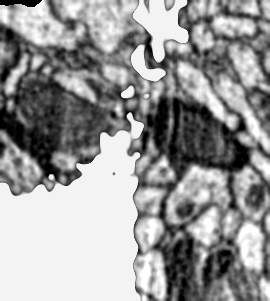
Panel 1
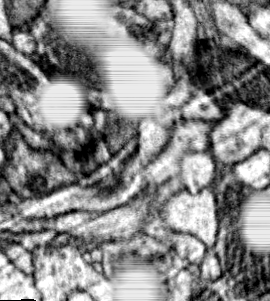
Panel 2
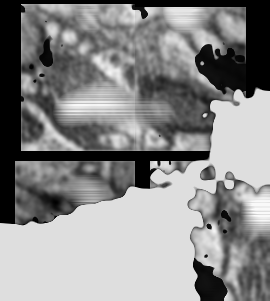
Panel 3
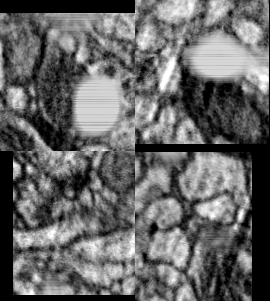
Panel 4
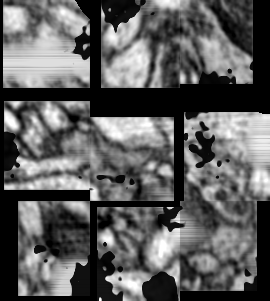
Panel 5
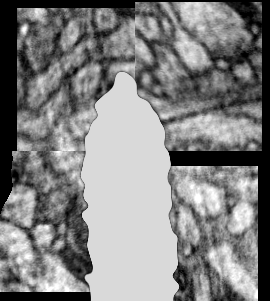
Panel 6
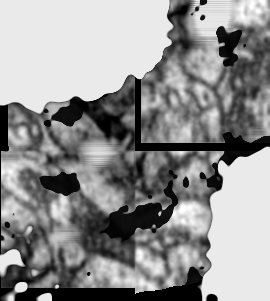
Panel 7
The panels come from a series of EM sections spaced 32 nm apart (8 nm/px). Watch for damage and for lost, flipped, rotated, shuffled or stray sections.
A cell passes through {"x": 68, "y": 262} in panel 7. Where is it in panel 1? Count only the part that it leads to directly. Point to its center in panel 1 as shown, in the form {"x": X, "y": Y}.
{"x": 162, "y": 173}

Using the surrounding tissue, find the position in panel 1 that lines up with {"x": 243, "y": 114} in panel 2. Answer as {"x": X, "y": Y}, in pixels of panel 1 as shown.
{"x": 196, "y": 175}

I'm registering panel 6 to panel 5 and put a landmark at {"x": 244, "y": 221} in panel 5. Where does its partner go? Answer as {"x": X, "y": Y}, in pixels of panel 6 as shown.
{"x": 184, "y": 295}

